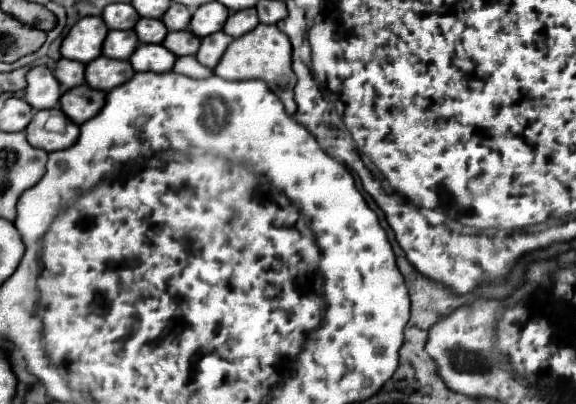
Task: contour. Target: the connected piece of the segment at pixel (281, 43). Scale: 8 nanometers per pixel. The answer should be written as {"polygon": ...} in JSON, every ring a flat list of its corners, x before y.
{"polygon":[[259,24,249,34,241,36,241,38,235,38,229,44,229,50,225,50,221,62,215,66,213,72,217,76,225,78,225,80,245,80,245,78,263,80,269,86,269,90,279,96,287,114,289,116,295,114,293,88,295,88,295,82,297,82,297,76,291,68,291,44,289,44,289,38,285,34,281,34,281,30,277,26]]}

